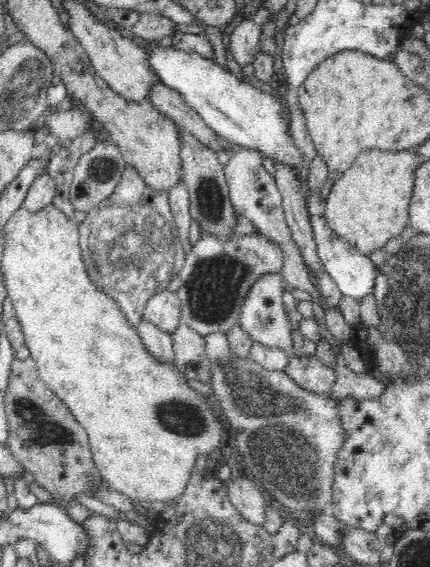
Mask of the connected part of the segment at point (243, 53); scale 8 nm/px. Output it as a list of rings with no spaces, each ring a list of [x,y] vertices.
[[[244,20],[237,25],[230,37],[230,51],[241,68],[254,63],[261,50],[263,34],[254,20]]]

